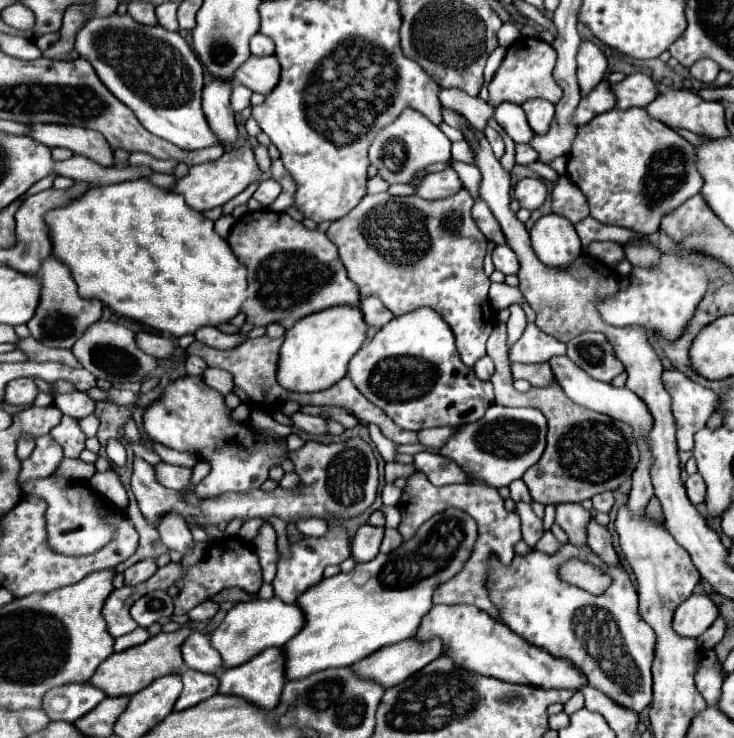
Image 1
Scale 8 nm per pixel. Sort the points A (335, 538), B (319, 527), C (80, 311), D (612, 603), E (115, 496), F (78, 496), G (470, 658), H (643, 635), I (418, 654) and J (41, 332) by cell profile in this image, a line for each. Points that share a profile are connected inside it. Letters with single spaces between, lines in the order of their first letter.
A
B
C J
D H
E
F
G
I

